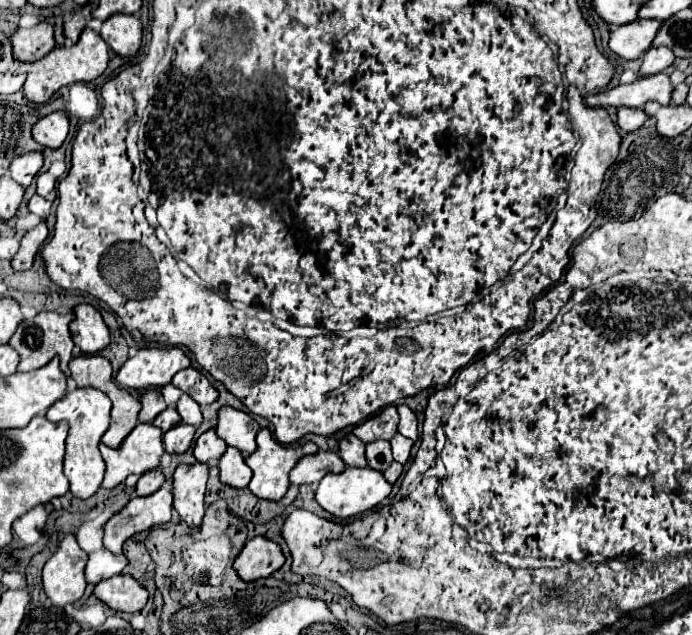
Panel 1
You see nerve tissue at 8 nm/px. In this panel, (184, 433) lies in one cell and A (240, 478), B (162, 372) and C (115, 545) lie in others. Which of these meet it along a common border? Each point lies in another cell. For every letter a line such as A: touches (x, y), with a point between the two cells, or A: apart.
A: apart
B: apart
C: apart

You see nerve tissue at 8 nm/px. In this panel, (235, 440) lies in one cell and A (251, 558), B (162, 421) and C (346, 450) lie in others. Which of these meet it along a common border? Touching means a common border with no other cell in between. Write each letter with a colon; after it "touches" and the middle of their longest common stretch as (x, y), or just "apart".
A: apart
B: apart
C: apart

